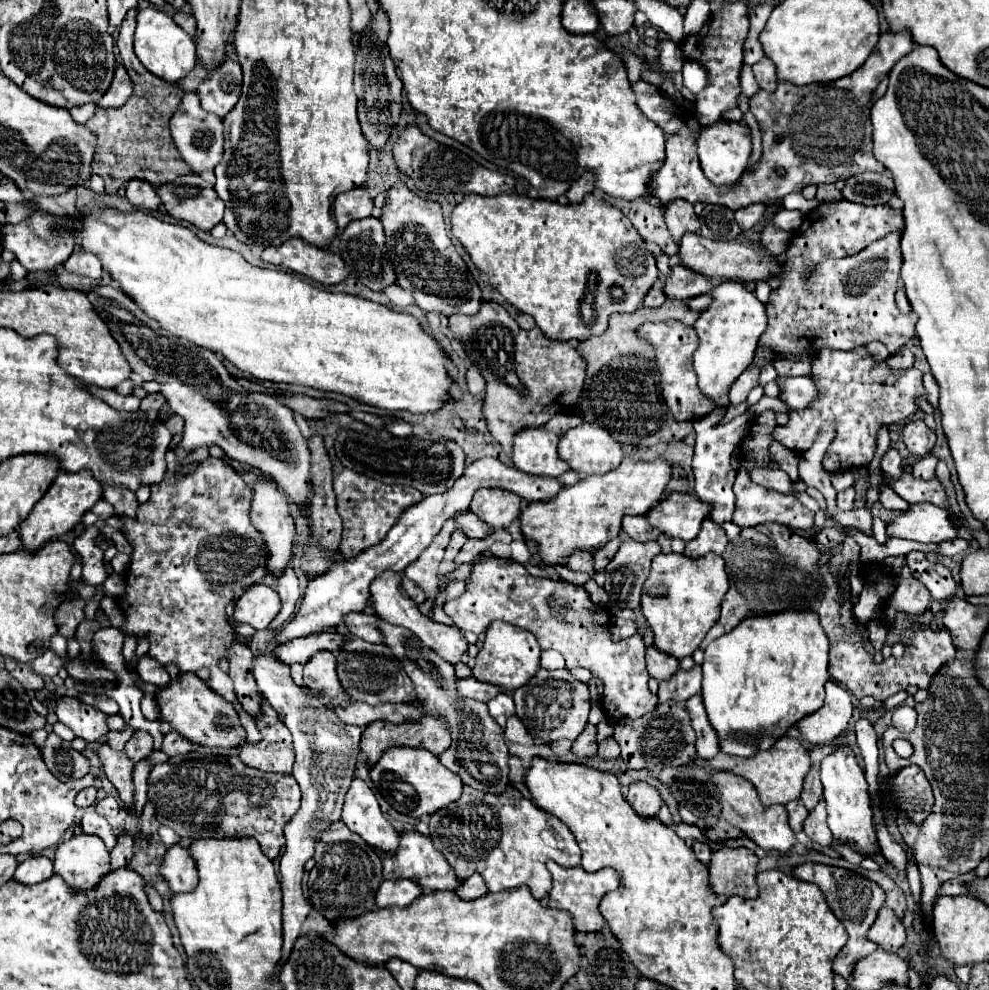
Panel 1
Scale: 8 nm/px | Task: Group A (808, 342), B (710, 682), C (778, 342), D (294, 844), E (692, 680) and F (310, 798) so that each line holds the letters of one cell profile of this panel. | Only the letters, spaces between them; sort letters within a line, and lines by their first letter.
A C
B
D F
E

